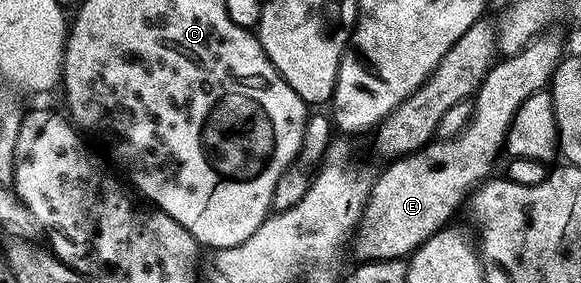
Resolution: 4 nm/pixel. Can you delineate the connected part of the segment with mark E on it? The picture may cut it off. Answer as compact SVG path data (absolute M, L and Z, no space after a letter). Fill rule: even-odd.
M542 34L534 37L530 44L517 55L504 57L501 61L494 63L480 87L477 89L470 117L463 128L450 138L439 138L429 141L419 151L412 152L392 159L390 164L378 177L375 176L370 185L368 202L365 203L364 214L354 233L351 250L355 252L357 260L396 260L404 259L426 241L431 234L446 227L455 210L466 201L473 187L481 183L492 172L493 162L504 147L506 134L509 132L511 118L515 110L531 94L542 91L553 77L563 56L560 42L550 34Z

